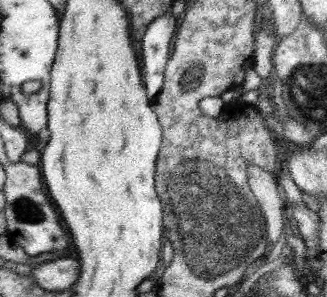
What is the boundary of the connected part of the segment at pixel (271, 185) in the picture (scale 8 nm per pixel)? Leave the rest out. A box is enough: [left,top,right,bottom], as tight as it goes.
[247,164,287,249]

